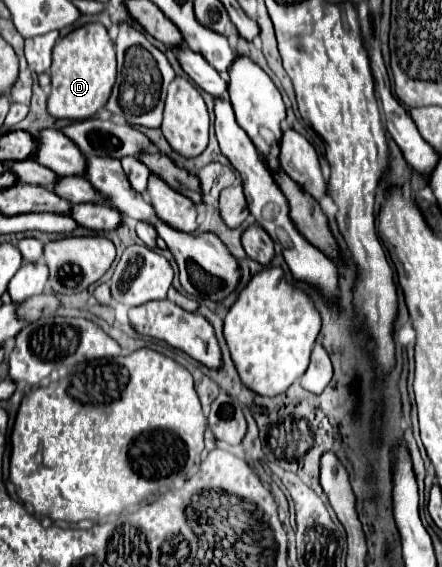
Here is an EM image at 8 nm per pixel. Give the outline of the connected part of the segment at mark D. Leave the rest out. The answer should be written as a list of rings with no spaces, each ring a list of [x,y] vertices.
[[[99,22],[83,24],[63,36],[53,48],[51,74],[51,96],[47,102],[49,114],[67,120],[91,118],[99,108],[105,106],[111,88],[115,84],[115,46],[107,30]]]

